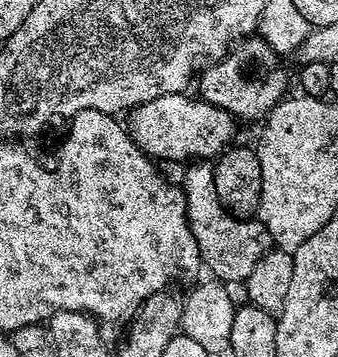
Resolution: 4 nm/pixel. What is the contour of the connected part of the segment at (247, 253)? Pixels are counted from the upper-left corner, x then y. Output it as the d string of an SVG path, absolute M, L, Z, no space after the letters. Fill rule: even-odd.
M193 163L188 166L189 169L185 173L185 181L183 180L183 188L185 191L185 210L187 211L187 219L191 227L191 235L195 235L195 243L201 252L201 260L206 270L210 269L212 276L218 281L224 283L244 283L251 275L251 271L255 271L255 265L259 263L259 259L263 259L263 255L268 253L273 240L267 231L267 227L261 225L257 219L242 219L240 217L232 217L226 209L219 203L219 199L215 195L215 183L213 182L213 165L209 163Z

